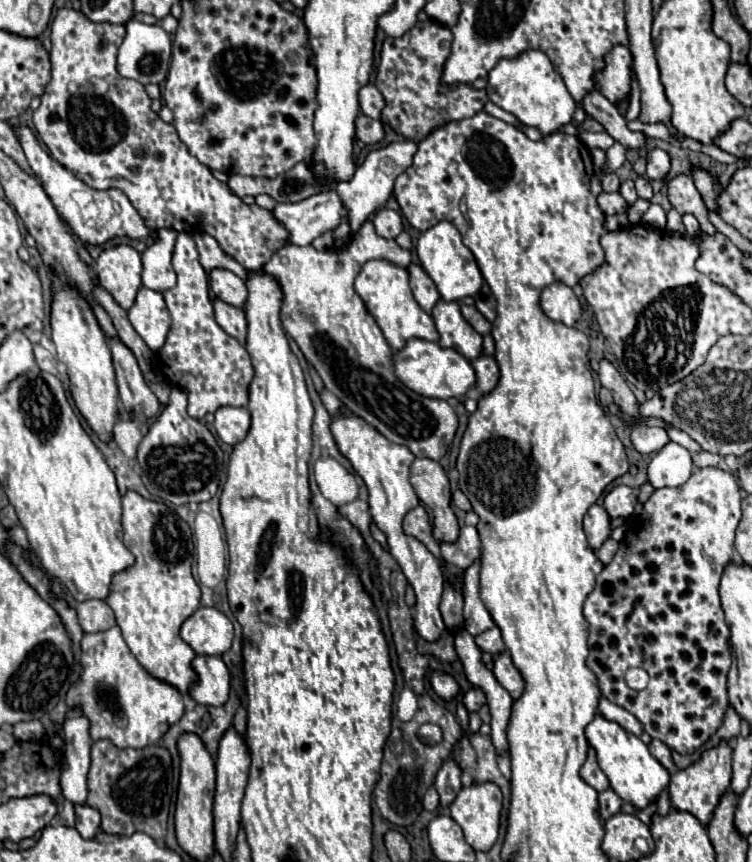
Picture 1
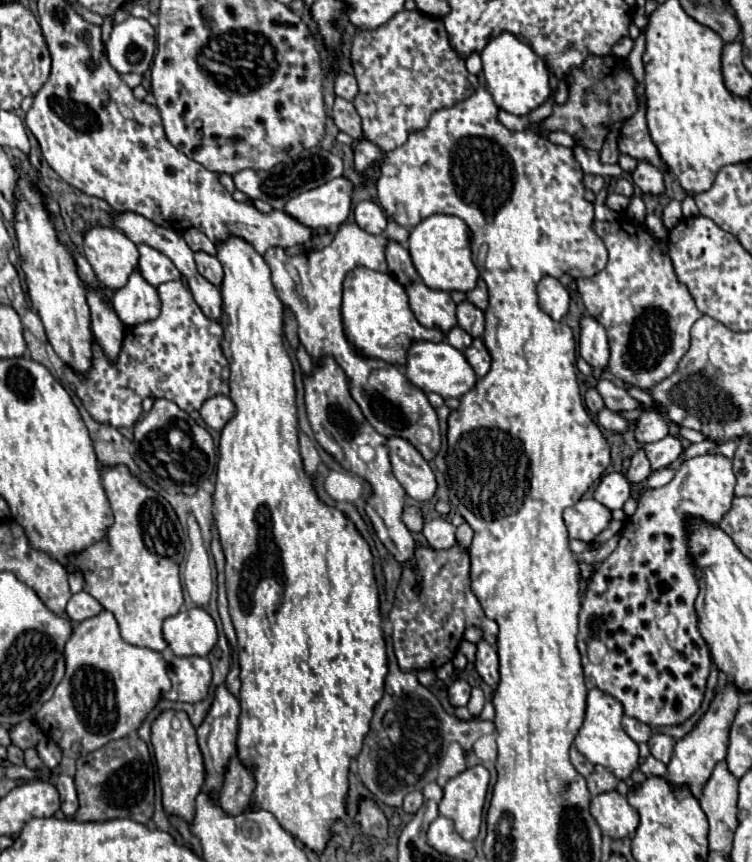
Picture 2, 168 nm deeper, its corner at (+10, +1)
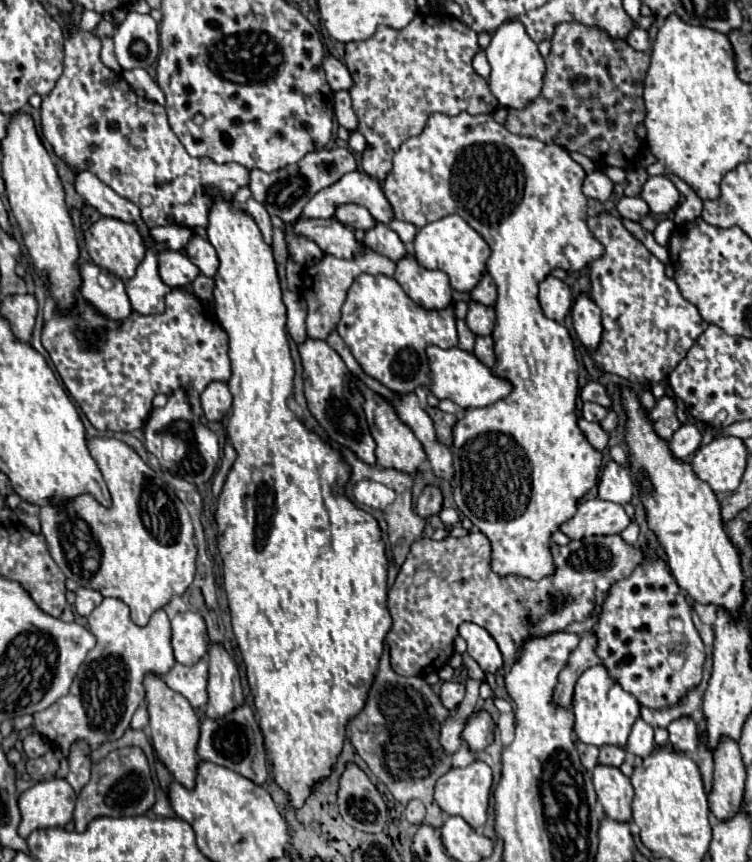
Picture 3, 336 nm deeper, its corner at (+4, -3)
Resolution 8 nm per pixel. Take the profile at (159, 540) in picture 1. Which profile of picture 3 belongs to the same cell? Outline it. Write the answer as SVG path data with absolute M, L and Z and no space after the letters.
M94 437L88 439L88 449L110 489L112 507L102 507L96 499L90 499L90 495L70 499L62 503L62 507L42 507L42 533L50 539L50 551L68 579L78 583L78 587L96 589L104 597L120 599L130 607L132 621L138 627L144 627L158 609L164 609L172 601L174 595L182 597L194 579L196 545L192 543L192 521L182 501L164 483L162 475L148 467L132 447L114 437Z

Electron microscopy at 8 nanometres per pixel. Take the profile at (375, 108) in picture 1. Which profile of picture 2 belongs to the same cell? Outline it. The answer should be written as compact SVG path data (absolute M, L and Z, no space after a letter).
M336 73L334 77L334 93L338 97L344 97L348 101L354 99L354 95L358 93L358 85L356 85L356 79L354 75L348 75L348 73Z

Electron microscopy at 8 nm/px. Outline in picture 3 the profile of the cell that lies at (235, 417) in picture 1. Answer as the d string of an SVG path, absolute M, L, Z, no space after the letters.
M210 383L202 393L202 409L208 421L222 421L230 409L232 395L226 383Z

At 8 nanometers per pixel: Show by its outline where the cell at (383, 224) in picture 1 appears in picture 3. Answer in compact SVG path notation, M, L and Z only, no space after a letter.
M346 205L346 207L338 207L336 211L336 219L344 225L350 225L354 229L362 229L362 231L370 231L376 227L376 219L370 215L370 211L366 211L366 207L360 205Z

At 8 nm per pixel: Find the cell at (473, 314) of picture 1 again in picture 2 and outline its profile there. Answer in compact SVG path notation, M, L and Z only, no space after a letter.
M462 301L456 305L456 319L458 327L462 327L472 337L482 337L484 333L484 311L474 307L468 301Z

